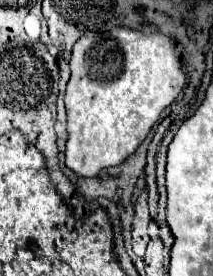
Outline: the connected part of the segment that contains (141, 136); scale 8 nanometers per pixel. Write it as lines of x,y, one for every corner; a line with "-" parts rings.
113,27
109,31
109,35
101,35
101,33
87,33
83,35
75,45
73,45
73,53
71,53
71,61
69,61
69,67
71,67
71,79
67,83
67,93
65,93
65,107
67,107
67,131
69,131
69,139
67,139
67,151
65,151
65,165
69,169
73,169
77,175
81,177
95,177
101,169
107,169
107,167
115,167
119,163
123,163
131,153
135,153
135,149
145,141
145,137
149,135
151,127
155,125
155,121
159,119
161,111
165,107
169,107
177,95
181,93
183,85
185,85
185,73
183,73
183,67
181,67
181,59
177,57
175,53
175,41
167,35
163,35
161,31
157,33
141,33
141,31
135,31
135,29
129,29
129,27

